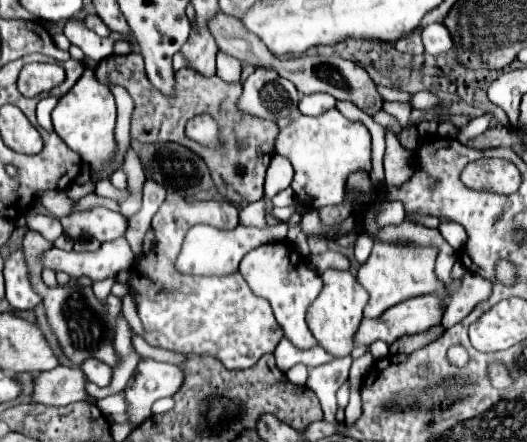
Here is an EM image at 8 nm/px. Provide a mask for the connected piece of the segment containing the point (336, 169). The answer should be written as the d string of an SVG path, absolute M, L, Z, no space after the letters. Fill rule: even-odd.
M336 108L320 116L292 114L292 122L276 136L276 154L288 158L296 166L298 176L292 180L292 190L306 208L320 210L340 204L346 194L346 180L356 170L370 172L370 132L362 122L344 118Z

